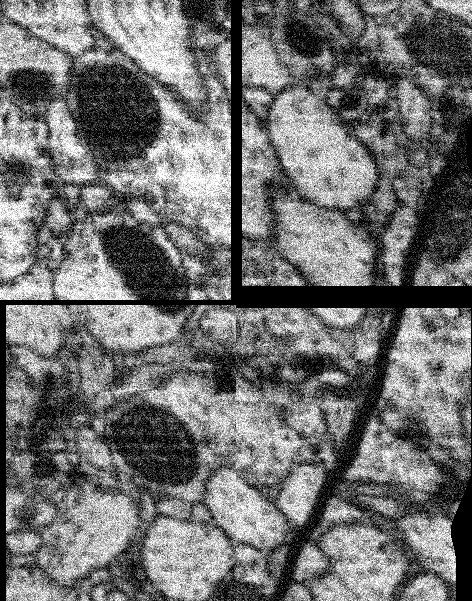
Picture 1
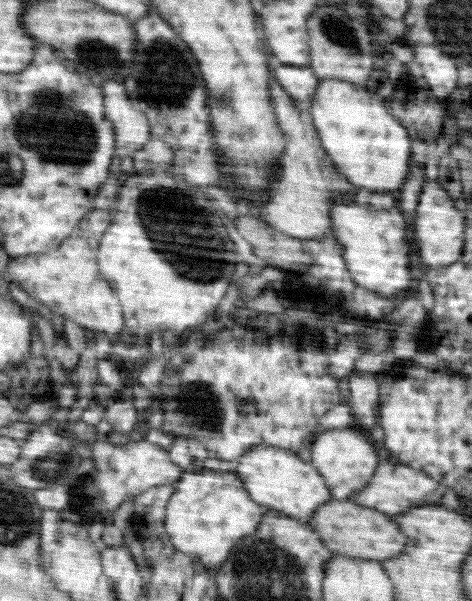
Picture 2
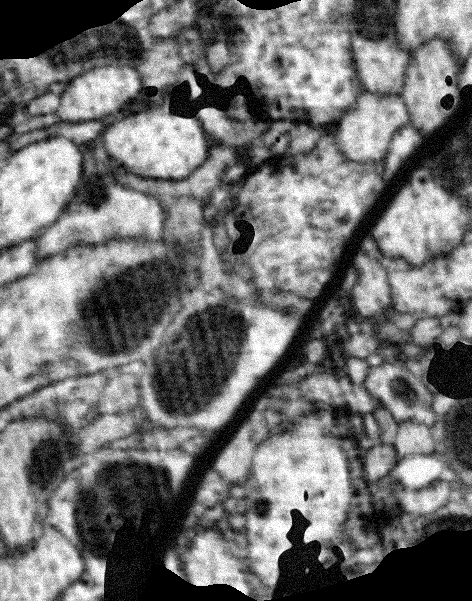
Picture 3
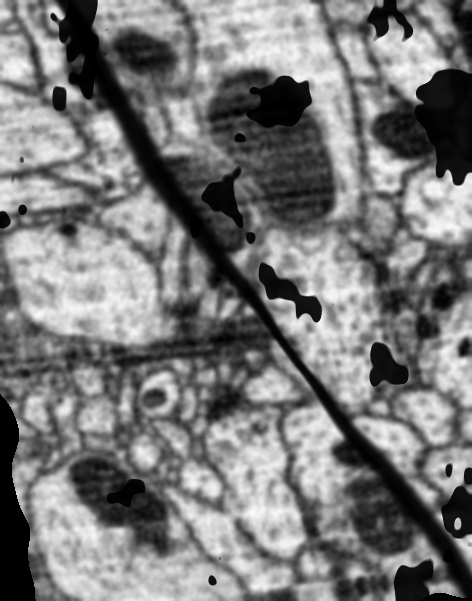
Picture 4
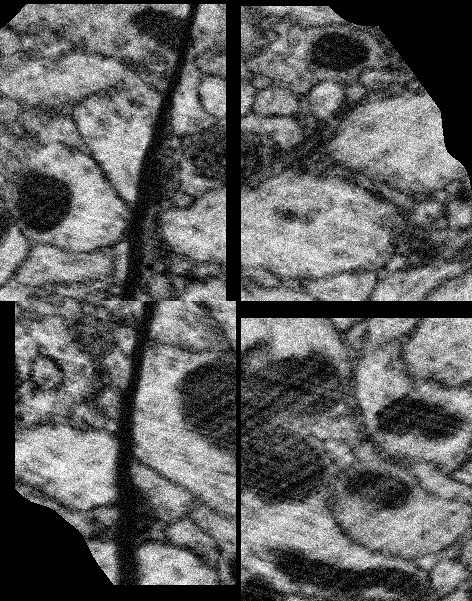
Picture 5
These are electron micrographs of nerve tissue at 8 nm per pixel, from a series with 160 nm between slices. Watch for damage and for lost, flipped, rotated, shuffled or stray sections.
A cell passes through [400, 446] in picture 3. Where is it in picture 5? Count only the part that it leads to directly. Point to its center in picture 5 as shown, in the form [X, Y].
[274, 102]

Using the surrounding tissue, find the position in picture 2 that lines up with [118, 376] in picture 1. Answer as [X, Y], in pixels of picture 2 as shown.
[148, 339]

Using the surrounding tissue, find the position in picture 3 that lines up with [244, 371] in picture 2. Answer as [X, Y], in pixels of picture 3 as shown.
[308, 262]

